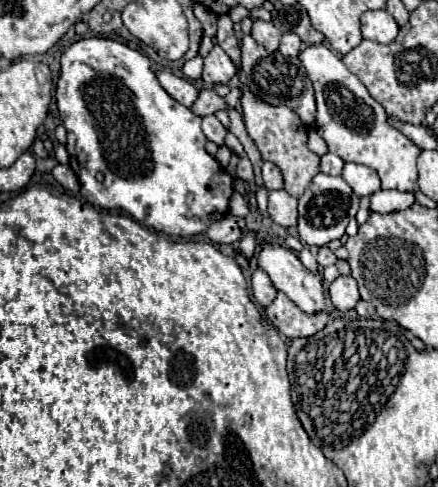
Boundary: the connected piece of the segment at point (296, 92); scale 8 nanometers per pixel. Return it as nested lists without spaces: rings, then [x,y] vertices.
[[[249,35],[241,41],[241,71],[247,75],[249,89],[255,97],[271,105],[287,105],[291,107],[305,125],[315,123],[315,95],[313,85],[309,83],[309,75],[305,75],[305,67],[301,65],[299,57],[283,57],[279,51],[267,53],[261,45],[257,45]]]

